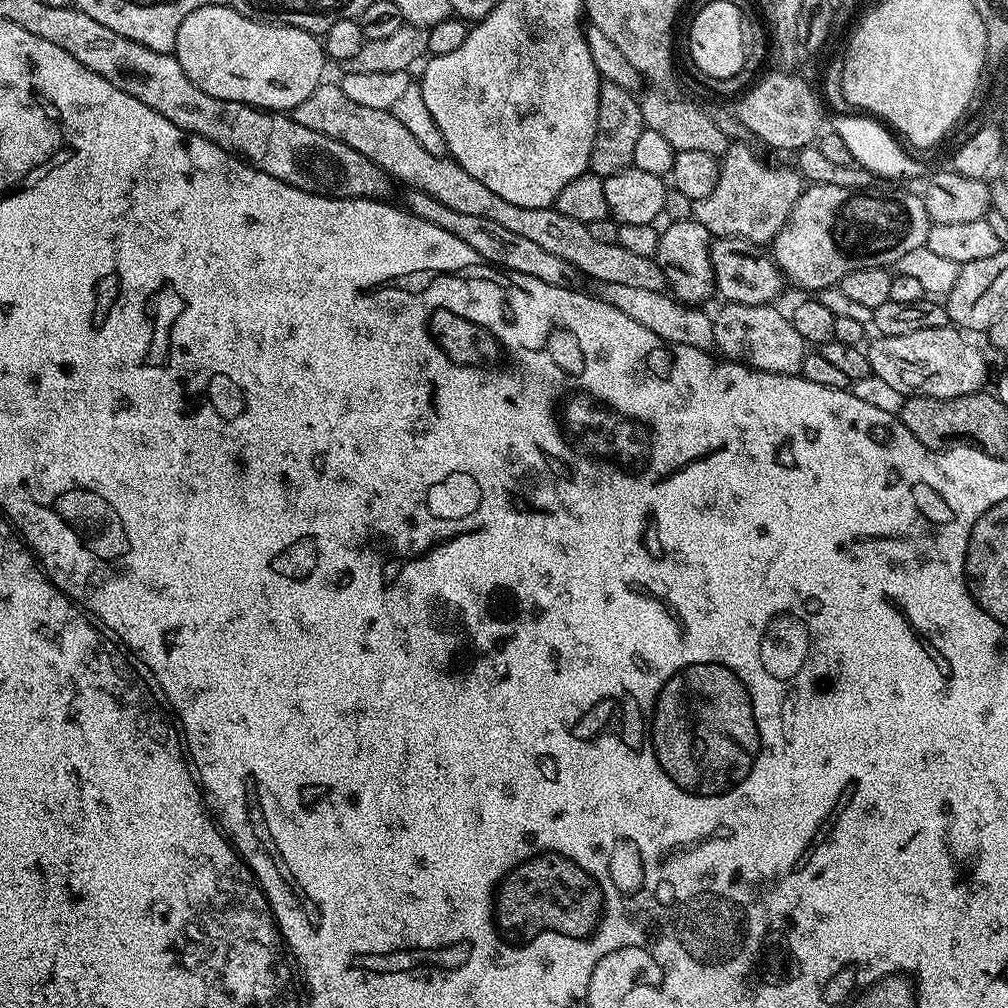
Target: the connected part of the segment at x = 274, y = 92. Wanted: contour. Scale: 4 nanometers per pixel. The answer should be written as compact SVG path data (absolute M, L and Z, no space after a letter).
M224 2L218 6L199 8L194 10L194 14L186 14L182 26L178 26L174 55L186 78L190 78L194 86L206 90L206 94L273 112L287 113L294 106L298 106L298 102L306 102L306 98L310 98L310 94L314 94L314 90L325 79L324 46L313 33L281 24L263 24L251 20L238 14Z

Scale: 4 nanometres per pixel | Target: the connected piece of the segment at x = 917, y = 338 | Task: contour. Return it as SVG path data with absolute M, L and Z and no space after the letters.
M955 326L914 330L914 334L901 336L877 335L875 339L866 348L872 375L882 378L882 382L887 382L905 398L958 398L962 394L979 392L987 385L984 383L988 380L988 364L984 361L983 354Z

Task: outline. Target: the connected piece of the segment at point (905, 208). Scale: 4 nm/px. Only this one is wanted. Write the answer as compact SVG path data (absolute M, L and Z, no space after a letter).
M813 184L800 193L788 221L770 243L770 255L784 273L789 285L805 288L805 293L819 294L822 289L839 285L850 270L888 268L895 266L898 258L910 250L925 247L928 242L930 221L926 214L923 195L896 192L893 196L871 196L868 190L852 191L842 186Z

